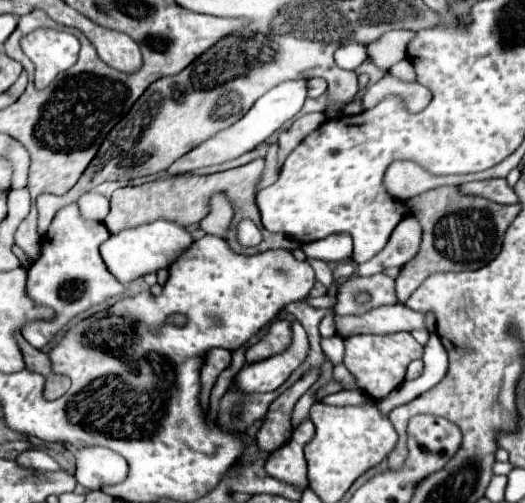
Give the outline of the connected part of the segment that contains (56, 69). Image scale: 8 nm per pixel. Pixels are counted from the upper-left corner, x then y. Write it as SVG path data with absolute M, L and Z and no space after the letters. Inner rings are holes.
M40 28L22 38L22 50L36 66L36 88L46 88L60 72L76 62L80 42L68 32Z

